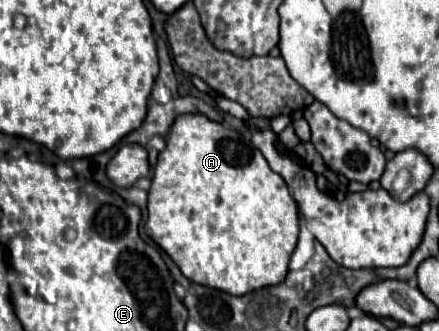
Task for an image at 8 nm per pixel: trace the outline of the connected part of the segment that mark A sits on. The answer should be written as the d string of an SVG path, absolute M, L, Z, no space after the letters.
M186 114L186 116L178 116L170 134L168 134L168 142L166 142L166 150L160 152L158 156L158 164L154 168L154 176L152 176L152 186L148 190L148 222L144 226L144 232L176 262L176 266L182 270L182 274L202 286L208 288L216 288L222 292L228 292L232 296L244 296L248 292L254 292L258 288L266 288L266 286L274 286L280 284L286 274L288 274L288 264L290 264L290 256L296 248L298 242L298 232L300 232L300 218L298 218L298 204L292 198L284 178L280 174L276 174L274 170L270 170L266 158L262 156L262 152L238 130L232 128L224 128L218 122L208 120L202 114Z

